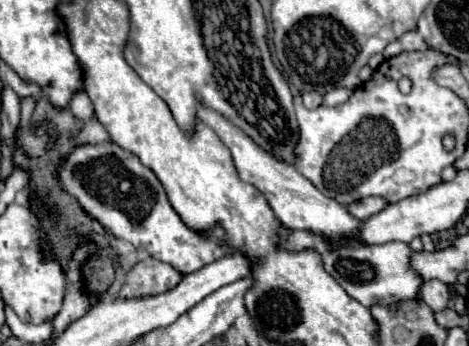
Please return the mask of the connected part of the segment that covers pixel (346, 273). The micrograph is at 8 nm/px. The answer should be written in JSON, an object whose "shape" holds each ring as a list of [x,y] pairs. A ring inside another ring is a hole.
{"shape":[[[384,243],[384,245],[348,245],[326,251],[322,255],[324,269],[338,281],[338,285],[362,305],[392,305],[404,299],[416,299],[422,279],[408,269],[410,257],[408,243]]]}

